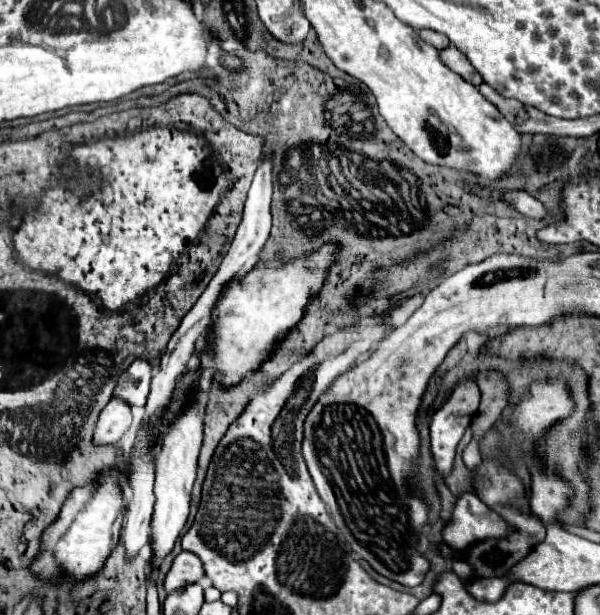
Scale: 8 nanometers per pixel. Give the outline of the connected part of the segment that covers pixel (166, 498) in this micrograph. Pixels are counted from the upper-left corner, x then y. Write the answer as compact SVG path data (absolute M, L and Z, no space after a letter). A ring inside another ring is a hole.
M194 403L194 409L186 409L186 413L166 429L156 451L156 483L154 483L156 503L154 503L152 535L150 535L150 551L152 551L148 559L150 569L160 567L160 561L164 561L164 557L174 549L174 543L186 525L190 511L190 493L198 469L200 445L202 445L202 417L198 413L198 405Z

